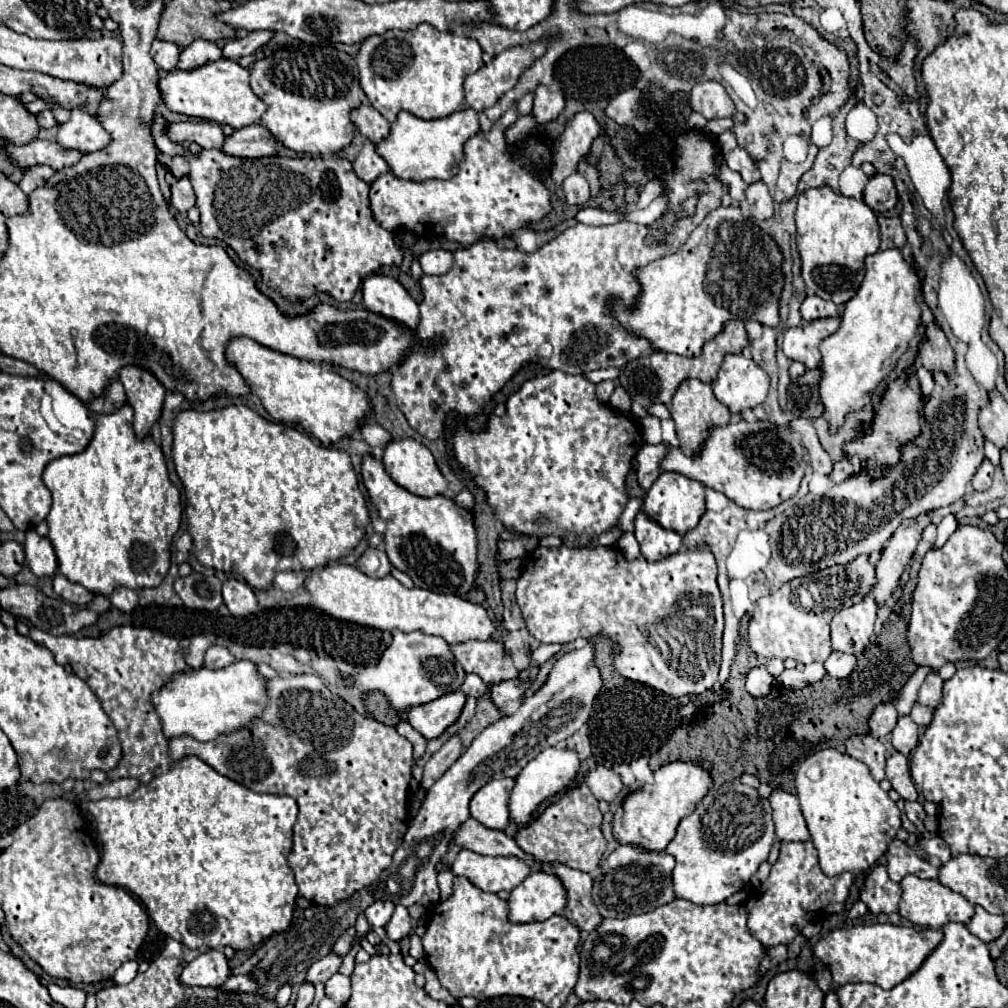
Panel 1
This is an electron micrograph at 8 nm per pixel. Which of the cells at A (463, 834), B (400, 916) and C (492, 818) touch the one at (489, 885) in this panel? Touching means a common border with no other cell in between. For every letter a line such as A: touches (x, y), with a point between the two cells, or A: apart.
A: touches (499, 856)
B: apart
C: apart

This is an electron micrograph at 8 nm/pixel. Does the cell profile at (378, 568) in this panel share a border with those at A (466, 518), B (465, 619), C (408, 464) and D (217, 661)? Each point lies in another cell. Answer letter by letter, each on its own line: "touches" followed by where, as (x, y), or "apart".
A: touches (387, 556)
B: touches (370, 576)
C: apart
D: apart

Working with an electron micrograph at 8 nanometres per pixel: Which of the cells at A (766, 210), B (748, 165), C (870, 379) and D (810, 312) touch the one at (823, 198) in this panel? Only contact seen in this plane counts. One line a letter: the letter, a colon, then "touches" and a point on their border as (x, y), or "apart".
A: apart
B: apart
C: touches (863, 274)
D: touches (823, 298)

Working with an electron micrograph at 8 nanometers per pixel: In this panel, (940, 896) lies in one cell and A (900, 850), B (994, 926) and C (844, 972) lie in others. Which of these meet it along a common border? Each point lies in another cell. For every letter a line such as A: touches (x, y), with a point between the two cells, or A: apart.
A: touches (919, 876)
B: touches (972, 916)
C: touches (929, 928)

